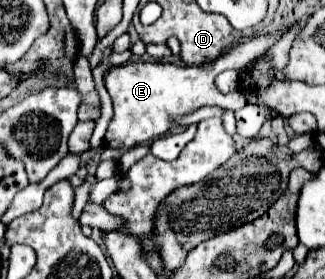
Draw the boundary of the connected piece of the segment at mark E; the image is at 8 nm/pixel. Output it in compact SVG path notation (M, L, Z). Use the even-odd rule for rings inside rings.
M280 29L278 35L264 35L264 37L252 37L240 45L236 45L234 49L230 49L228 53L224 53L222 57L218 57L218 61L210 63L210 65L198 65L198 67L188 67L188 65L172 65L172 63L154 63L154 61L130 61L126 65L118 65L114 69L110 69L106 73L106 89L112 97L112 103L114 103L114 117L106 129L106 145L108 147L116 147L116 149L130 149L130 147L136 147L140 143L152 143L154 139L166 135L170 129L174 127L180 127L176 123L178 117L182 115L190 115L194 113L196 109L204 107L204 105L218 105L222 109L228 109L228 111L238 111L246 105L246 99L239 91L234 91L229 94L222 94L216 85L214 85L214 79L216 75L220 75L222 71L226 69L242 69L246 67L250 61L254 61L258 55L262 55L266 51L266 47L272 47L282 35L286 33L286 29Z

